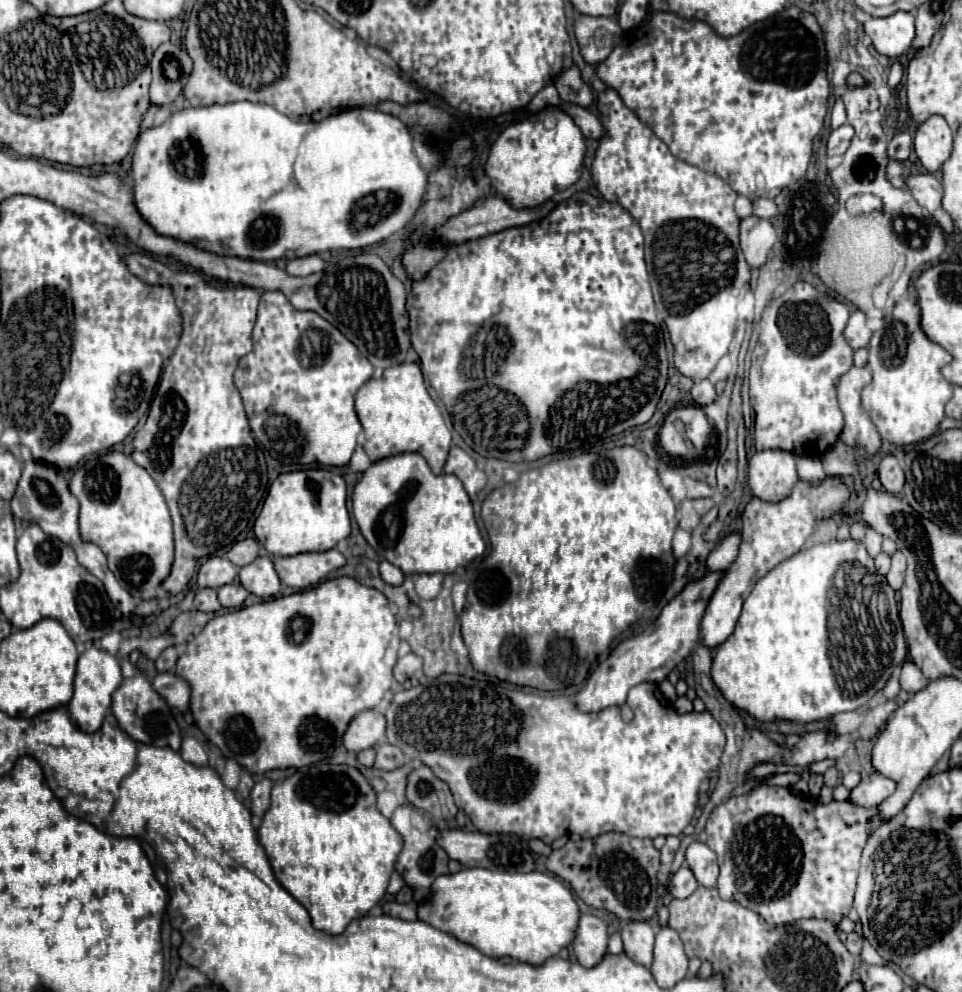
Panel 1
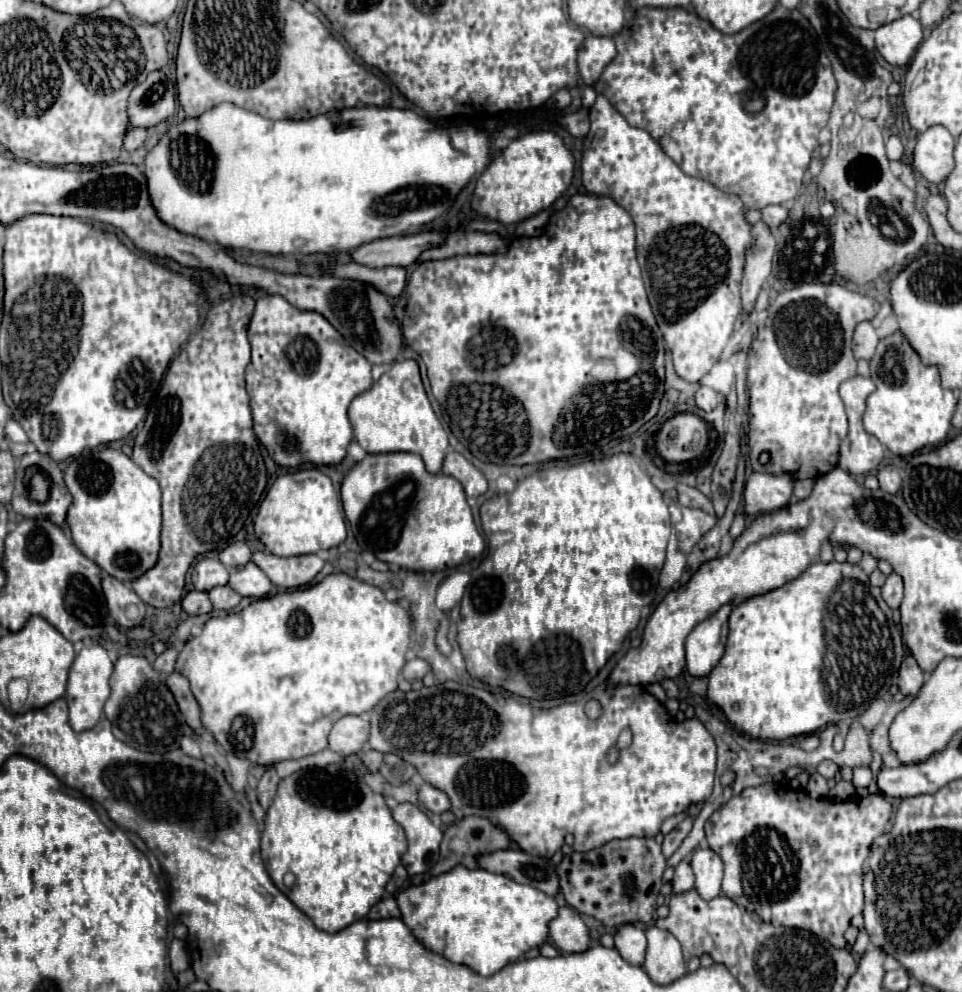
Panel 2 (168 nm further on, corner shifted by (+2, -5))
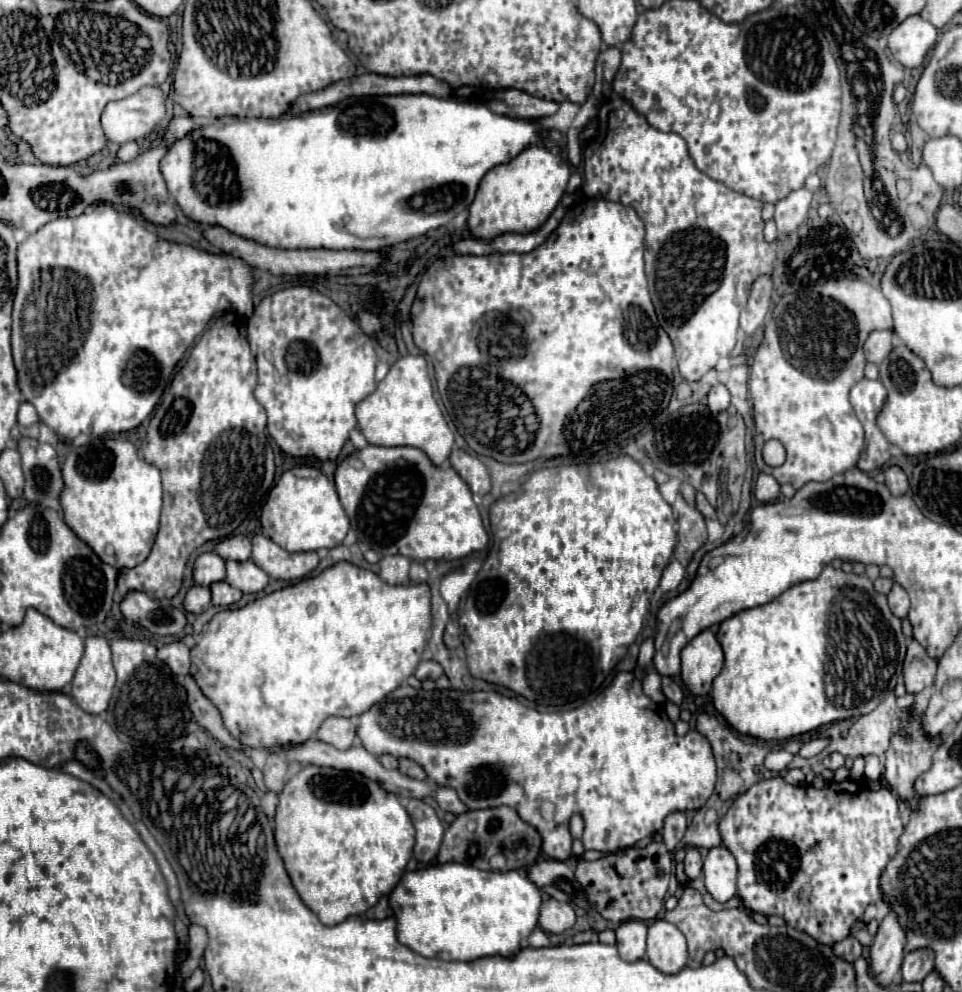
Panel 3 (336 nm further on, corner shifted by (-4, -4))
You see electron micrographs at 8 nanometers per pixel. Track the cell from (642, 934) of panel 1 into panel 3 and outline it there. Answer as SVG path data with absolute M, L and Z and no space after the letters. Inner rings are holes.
M627 920L615 930L615 934L617 934L617 950L623 960L635 962L645 956L645 938L647 938L645 922Z

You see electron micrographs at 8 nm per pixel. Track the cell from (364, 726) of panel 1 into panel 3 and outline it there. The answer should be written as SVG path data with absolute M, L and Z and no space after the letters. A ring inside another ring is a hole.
M329 716L317 730L317 738L339 750L347 750L357 740L357 726L351 718Z

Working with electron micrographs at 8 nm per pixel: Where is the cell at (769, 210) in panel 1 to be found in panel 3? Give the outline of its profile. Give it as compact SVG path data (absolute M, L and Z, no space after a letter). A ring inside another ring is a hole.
M799 188L775 204L775 222L779 234L791 234L805 222L811 198L813 194L807 188Z

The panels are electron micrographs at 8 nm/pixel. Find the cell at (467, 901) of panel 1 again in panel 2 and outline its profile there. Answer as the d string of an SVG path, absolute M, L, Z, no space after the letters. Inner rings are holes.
M453 867L447 873L441 873L437 877L431 877L429 881L409 887L397 895L397 903L401 909L401 919L419 935L419 941L443 955L445 959L451 959L453 963L463 963L471 969L475 969L481 975L493 975L507 963L517 961L521 955L535 947L543 947L549 937L549 923L559 915L559 903L555 897L545 895L543 891L515 883L513 879L507 879L505 875L495 875L483 869L467 869L467 867Z

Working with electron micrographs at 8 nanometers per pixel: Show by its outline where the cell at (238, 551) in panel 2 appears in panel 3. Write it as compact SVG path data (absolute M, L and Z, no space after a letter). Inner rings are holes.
M231 536L215 544L215 552L223 560L249 560L251 558L251 540L247 536Z

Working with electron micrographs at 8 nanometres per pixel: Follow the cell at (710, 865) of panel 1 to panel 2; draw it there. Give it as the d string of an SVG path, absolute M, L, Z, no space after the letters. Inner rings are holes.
M695 849L691 855L691 867L695 873L695 889L703 899L713 899L721 893L723 863L711 849Z

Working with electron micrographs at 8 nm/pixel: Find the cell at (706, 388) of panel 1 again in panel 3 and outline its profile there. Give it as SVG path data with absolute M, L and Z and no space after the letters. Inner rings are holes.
M715 384L709 390L709 394L707 394L707 406L709 406L709 410L723 412L723 410L729 408L729 404L731 404L731 394L729 394L727 386L725 384Z

